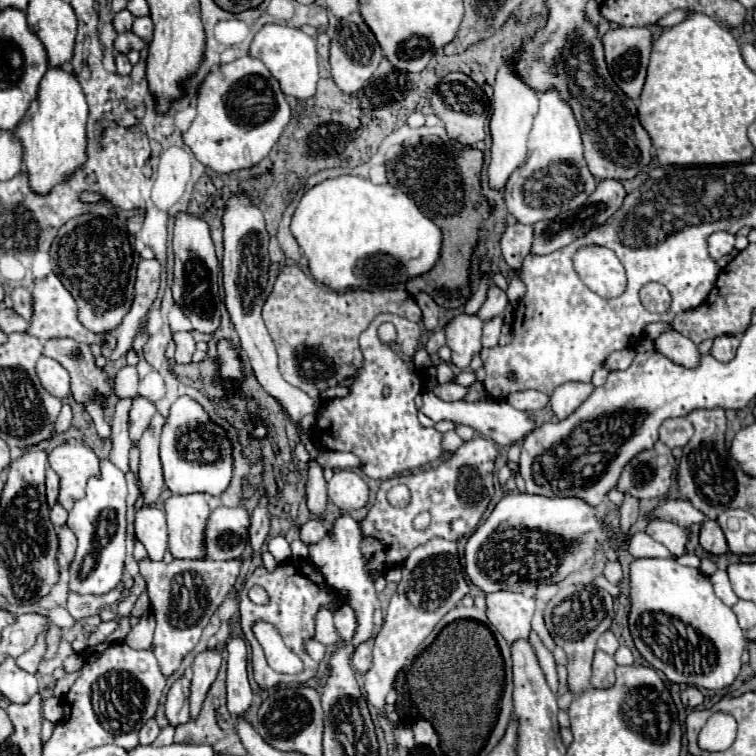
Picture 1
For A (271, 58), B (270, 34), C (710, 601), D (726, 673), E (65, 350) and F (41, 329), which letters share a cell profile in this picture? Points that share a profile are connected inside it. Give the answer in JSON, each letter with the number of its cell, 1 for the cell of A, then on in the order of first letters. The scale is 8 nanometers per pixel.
{"A":1,"B":1,"C":2,"D":2,"E":3,"F":4}

